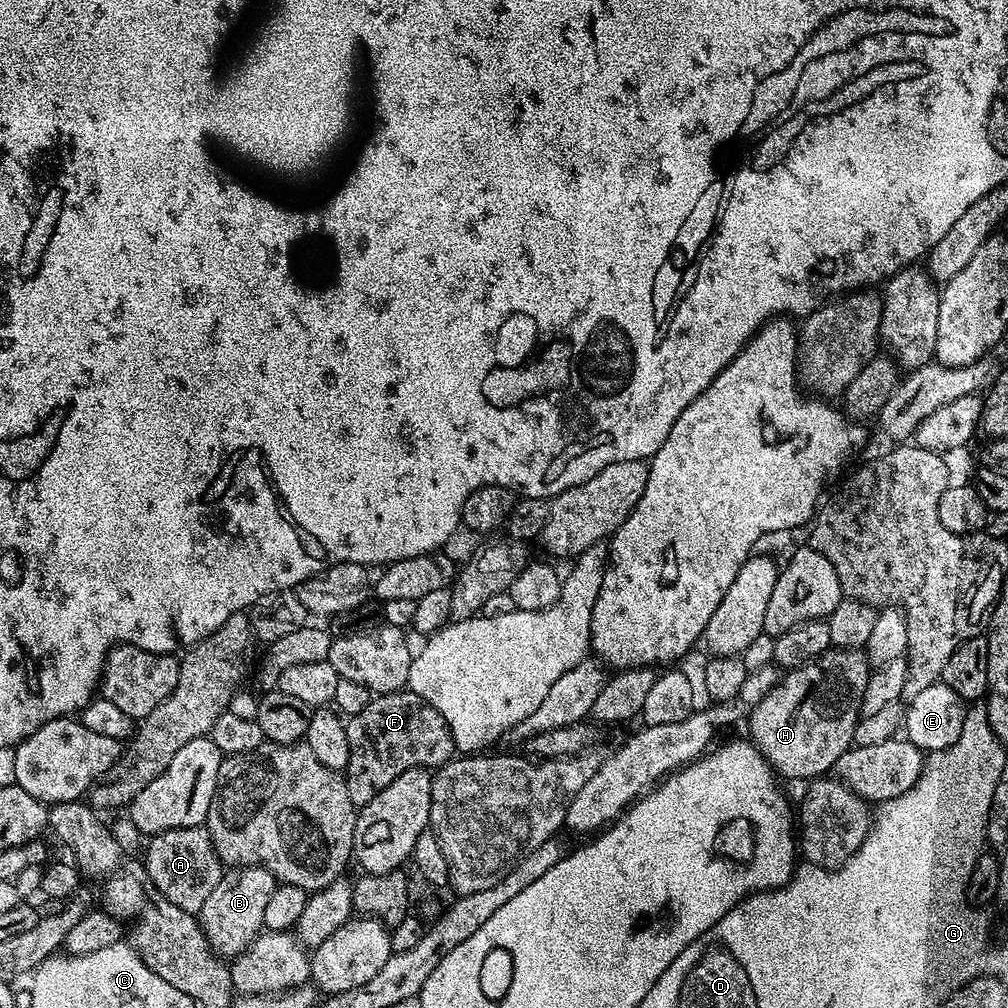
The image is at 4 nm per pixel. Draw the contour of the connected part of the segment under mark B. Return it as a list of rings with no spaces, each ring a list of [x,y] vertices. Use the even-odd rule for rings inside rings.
[[[237,868],[225,871],[223,880],[214,886],[206,906],[198,913],[201,924],[206,926],[208,942],[224,958],[232,958],[247,950],[256,941],[258,933],[264,928],[266,902],[274,894],[277,879],[265,868]]]

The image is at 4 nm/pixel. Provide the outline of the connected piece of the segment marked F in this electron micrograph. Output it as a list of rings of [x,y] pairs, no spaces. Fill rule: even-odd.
[[[410,690],[373,695],[369,704],[356,716],[351,717],[347,721],[347,725],[350,762],[346,769],[346,779],[350,802],[358,810],[365,808],[377,794],[386,790],[386,786],[390,786],[390,782],[394,782],[394,778],[398,778],[398,774],[411,768],[439,770],[453,759],[454,753],[457,751],[454,738],[442,718],[442,714],[434,706],[427,704],[421,696]]]

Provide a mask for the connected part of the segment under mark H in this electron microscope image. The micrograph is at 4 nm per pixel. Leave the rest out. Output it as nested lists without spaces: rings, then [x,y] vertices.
[[[829,650],[819,660],[791,669],[776,688],[770,690],[770,694],[766,694],[762,702],[758,702],[751,716],[747,717],[747,735],[751,743],[756,745],[773,769],[788,780],[811,782],[831,773],[838,758],[842,758],[842,754],[846,754],[848,749],[853,747],[852,739],[862,715],[860,707],[866,694],[869,675],[867,655],[860,650]]]

